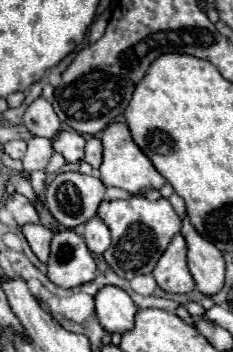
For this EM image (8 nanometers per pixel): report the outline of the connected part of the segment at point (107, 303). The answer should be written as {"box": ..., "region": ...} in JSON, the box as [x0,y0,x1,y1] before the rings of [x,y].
{"box":[96,286,138,332],"region":[[[104,286],[104,288],[100,288],[98,290],[98,294],[96,294],[96,316],[98,316],[98,320],[100,320],[100,324],[104,326],[104,330],[106,332],[126,332],[126,330],[130,330],[132,326],[134,326],[134,314],[138,312],[138,308],[136,308],[136,304],[132,302],[132,298],[122,290],[122,288],[118,288],[118,286]]]}

